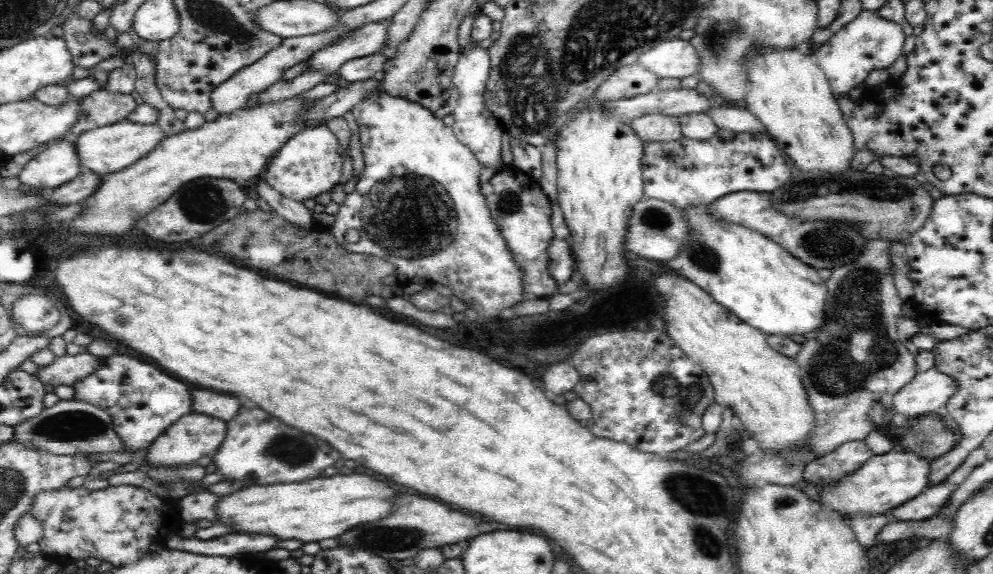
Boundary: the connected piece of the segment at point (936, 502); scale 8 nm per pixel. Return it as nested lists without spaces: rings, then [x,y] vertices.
[[[944,481],[936,486],[924,488],[923,491],[907,500],[893,510],[899,521],[924,520],[934,516],[948,504],[957,484]]]

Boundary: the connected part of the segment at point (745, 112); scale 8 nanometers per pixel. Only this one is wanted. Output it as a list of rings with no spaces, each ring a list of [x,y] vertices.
[[[720,106],[706,108],[704,112],[719,129],[729,129],[732,132],[763,133],[766,135],[764,125],[756,119],[748,109],[743,106]]]

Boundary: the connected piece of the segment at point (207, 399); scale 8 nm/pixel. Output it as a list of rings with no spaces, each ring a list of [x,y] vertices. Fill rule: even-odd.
[[[200,389],[191,392],[192,413],[200,413],[206,416],[218,418],[224,422],[236,416],[240,408],[238,398],[232,396],[220,396],[218,392]]]

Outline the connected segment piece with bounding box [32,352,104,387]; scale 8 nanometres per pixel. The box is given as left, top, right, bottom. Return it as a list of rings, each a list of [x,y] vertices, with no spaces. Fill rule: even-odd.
[[[89,352],[74,356],[64,354],[54,357],[51,364],[37,368],[32,375],[44,386],[72,386],[76,380],[92,374],[103,362],[104,358],[96,357]]]

